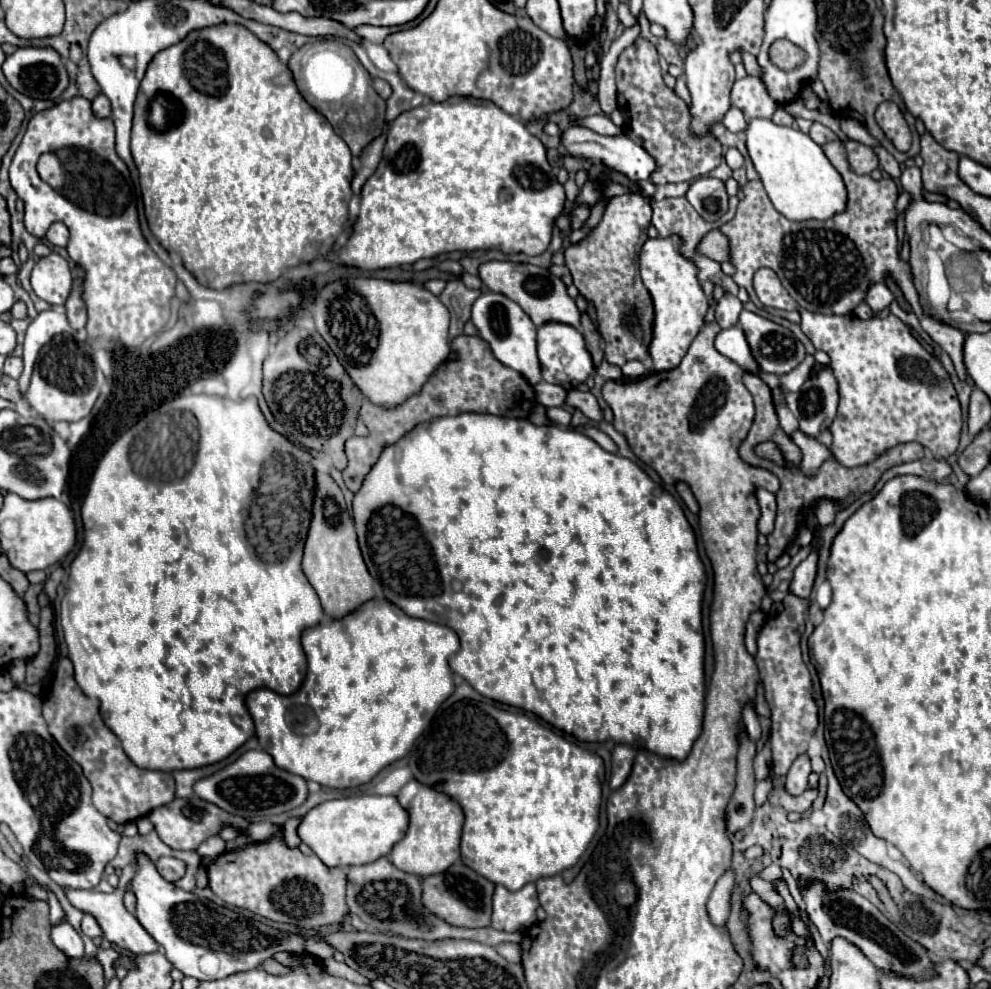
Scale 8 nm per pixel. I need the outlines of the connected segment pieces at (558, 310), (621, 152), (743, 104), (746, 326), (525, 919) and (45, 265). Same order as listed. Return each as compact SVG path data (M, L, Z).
M488 261L482 263L480 269L480 279L482 283L494 291L494 293L502 293L506 297L510 297L512 301L516 301L524 313L532 319L532 323L536 327L548 323L548 321L560 321L560 323L568 323L574 327L580 327L580 313L576 309L574 299L566 293L566 285L552 275L548 269L530 265L530 263L512 263L512 261Z
M570 127L568 131L562 133L562 143L566 147L566 153L576 155L580 159L598 159L606 167L624 173L632 181L646 181L658 169L654 157L648 151L644 151L640 145L636 145L632 139L628 139L626 135L604 137L604 135L598 135L586 127Z
M744 77L738 79L732 87L732 105L738 107L748 119L772 119L778 103L772 101L768 89L764 89L762 79L758 77Z
M742 311L740 325L762 371L778 375L790 373L806 355L804 345L794 339L788 329L772 323L770 319Z
M534 883L524 885L520 891L508 891L504 885L496 885L492 927L510 933L522 929L522 925L532 925L538 905Z
M50 253L48 257L38 259L30 277L34 293L50 305L60 305L68 299L72 281L72 269L68 261L58 253Z

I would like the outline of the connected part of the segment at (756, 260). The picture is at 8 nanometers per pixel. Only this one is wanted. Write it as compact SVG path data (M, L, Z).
M842 143L824 145L824 153L844 177L844 183L848 187L848 209L840 215L834 215L828 221L800 221L800 223L788 221L770 203L762 187L762 181L748 181L742 187L744 199L738 205L736 217L720 227L720 231L730 239L730 263L736 267L734 281L738 283L738 287L744 287L750 293L750 299L756 307L764 309L764 305L758 301L756 293L752 291L752 277L758 269L768 267L780 277L782 285L786 287L786 291L798 303L800 309L808 309L812 313L824 313L824 315L846 315L864 301L866 289L872 283L878 283L884 279L886 273L892 273L904 297L912 305L914 313L920 317L922 329L950 355L958 377L966 379L968 377L964 365L966 335L950 325L944 325L924 315L918 303L918 293L912 285L910 265L898 257L896 209L894 209L898 197L896 183L892 179L874 181L870 175L852 173Z

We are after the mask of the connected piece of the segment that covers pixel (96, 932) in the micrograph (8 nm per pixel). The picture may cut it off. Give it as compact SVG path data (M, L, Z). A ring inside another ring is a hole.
M84 915L82 919L82 931L88 935L88 937L102 937L102 929L98 925L98 921L92 917L92 915Z

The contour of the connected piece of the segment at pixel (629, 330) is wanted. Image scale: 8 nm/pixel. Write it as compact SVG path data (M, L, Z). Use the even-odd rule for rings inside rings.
M642 195L610 197L598 227L578 245L564 251L566 267L574 277L580 295L594 305L598 331L606 341L604 357L608 363L622 367L630 359L644 361L652 339L652 299L640 279L638 255L648 239L652 207Z

